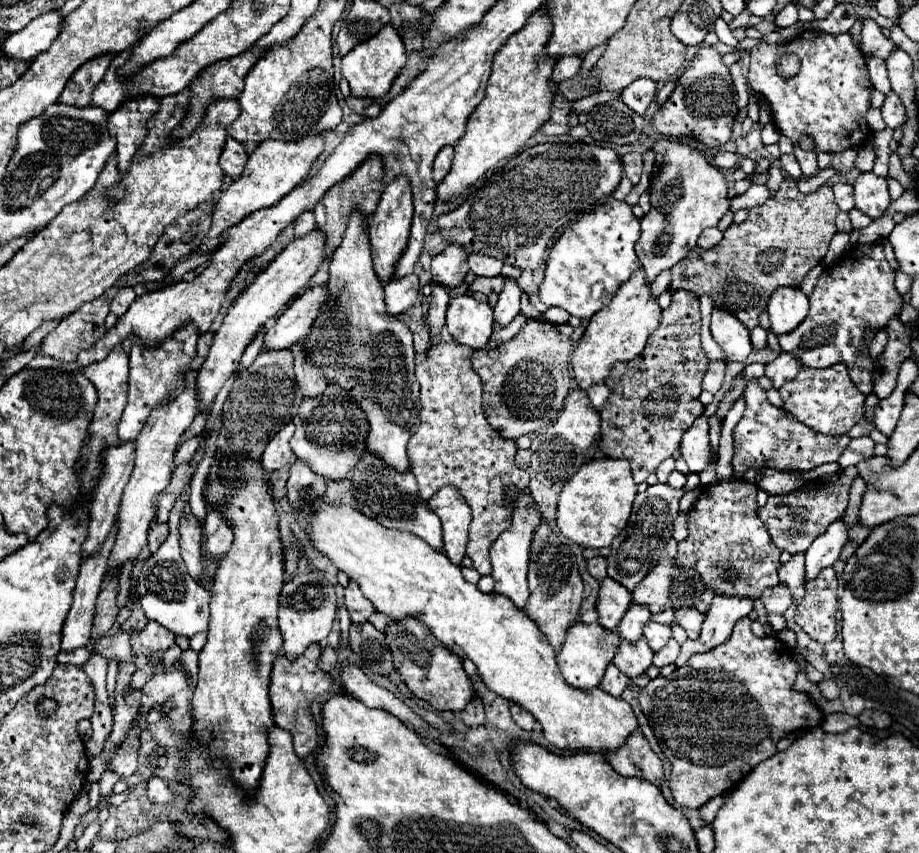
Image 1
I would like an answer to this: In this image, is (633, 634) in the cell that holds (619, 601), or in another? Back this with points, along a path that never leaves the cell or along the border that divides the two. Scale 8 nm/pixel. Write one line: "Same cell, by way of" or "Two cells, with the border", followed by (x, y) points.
Two cells, with the border (617, 632), (618, 625), (620, 624), (622, 617), (624, 617), (624, 613), (626, 613), (628, 607), (630, 607), (630, 605), (633, 602)

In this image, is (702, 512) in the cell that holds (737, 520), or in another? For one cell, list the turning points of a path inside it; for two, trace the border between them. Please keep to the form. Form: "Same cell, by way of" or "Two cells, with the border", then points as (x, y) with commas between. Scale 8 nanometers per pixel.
Same cell, by way of (730, 528), (707, 523)

